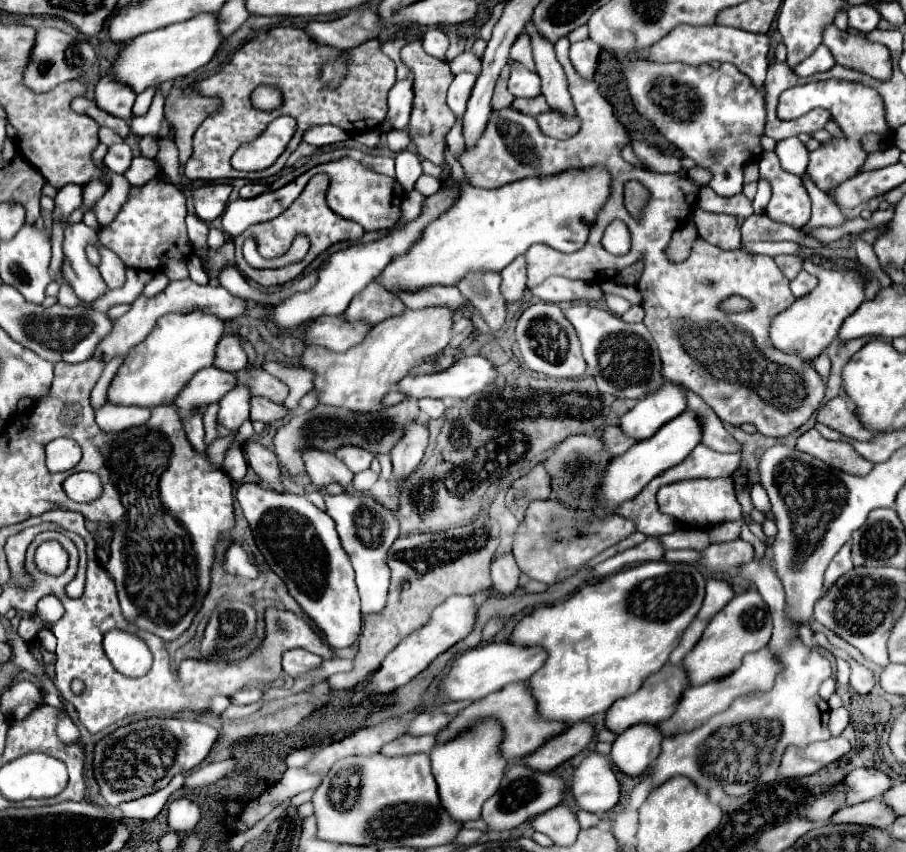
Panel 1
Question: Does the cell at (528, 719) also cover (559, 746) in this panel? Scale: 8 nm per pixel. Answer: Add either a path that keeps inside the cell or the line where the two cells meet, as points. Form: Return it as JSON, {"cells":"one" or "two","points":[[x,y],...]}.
{"cells":"two","points":[[520,761],[520,759],[534,754],[536,749],[541,748],[542,743],[546,743],[546,741],[569,729],[570,725]]}

